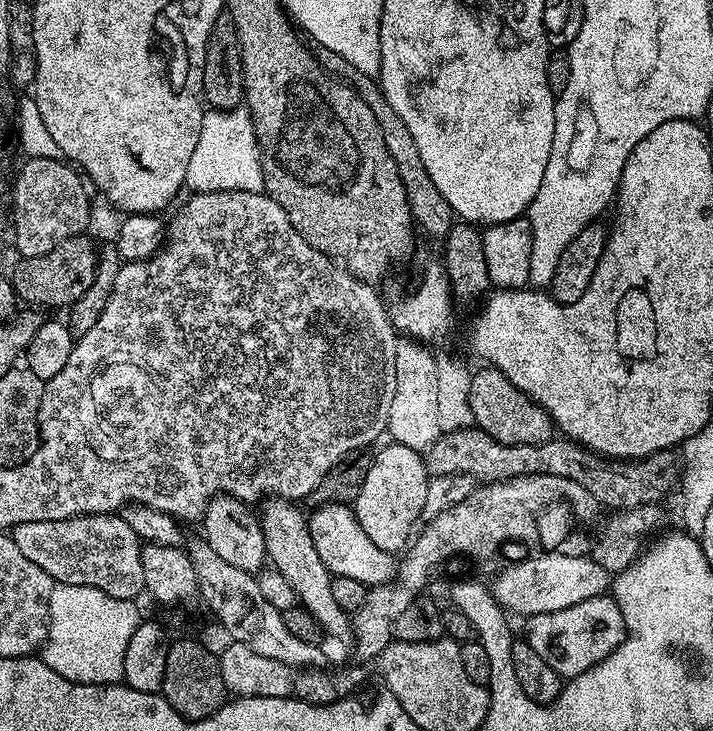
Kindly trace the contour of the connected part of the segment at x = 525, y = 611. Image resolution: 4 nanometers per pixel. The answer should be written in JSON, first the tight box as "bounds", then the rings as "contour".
{"bounds":[492,550,610,618],"contour":[[[552,550],[546,556],[529,555],[527,559],[509,563],[504,573],[492,584],[496,600],[508,612],[517,612],[521,618],[566,610],[586,598],[598,598],[610,588],[610,574],[591,555],[568,556],[563,550]]]}

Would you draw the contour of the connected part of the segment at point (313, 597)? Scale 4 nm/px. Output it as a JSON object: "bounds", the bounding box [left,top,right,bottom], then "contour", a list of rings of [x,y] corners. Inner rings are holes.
{"bounds":[259,498,350,640],"contour":[[[268,498],[263,501],[262,507],[264,512],[259,513],[260,529],[271,567],[284,576],[296,595],[299,607],[315,620],[325,637],[333,636],[336,640],[347,637],[350,632],[350,616],[342,610],[342,606],[338,606],[338,602],[334,602],[334,593],[330,590],[333,575],[322,558],[318,558],[314,538],[308,529],[308,516],[300,513],[296,509],[299,507],[290,500]]]}

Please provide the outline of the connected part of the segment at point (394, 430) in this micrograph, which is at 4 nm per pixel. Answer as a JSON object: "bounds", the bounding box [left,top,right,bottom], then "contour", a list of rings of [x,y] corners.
{"bounds":[387,338,442,452],"contour":[[[410,338],[399,339],[395,346],[394,399],[390,402],[387,433],[397,444],[419,452],[427,448],[442,434],[437,411],[437,359],[425,345]]]}

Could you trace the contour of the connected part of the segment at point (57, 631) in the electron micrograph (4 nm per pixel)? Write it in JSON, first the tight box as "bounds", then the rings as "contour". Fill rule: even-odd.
{"bounds":[42,584,142,684],"contour":[[[56,584],[50,594],[50,618],[48,619],[48,640],[42,649],[42,659],[50,670],[62,674],[71,684],[118,684],[124,679],[126,646],[130,637],[142,623],[142,615],[131,600],[119,600],[102,590],[90,586]]]}

